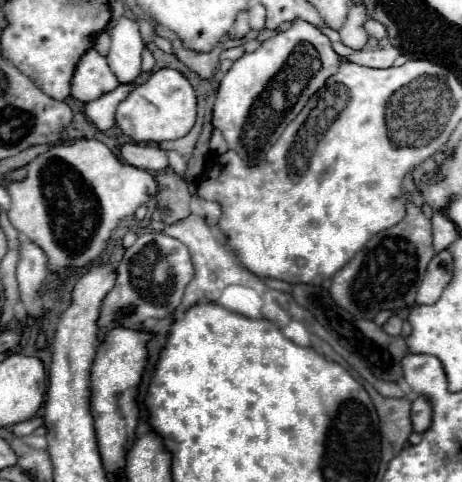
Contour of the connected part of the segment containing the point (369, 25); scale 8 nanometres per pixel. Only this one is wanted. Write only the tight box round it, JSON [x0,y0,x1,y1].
[362,18,386,40]

